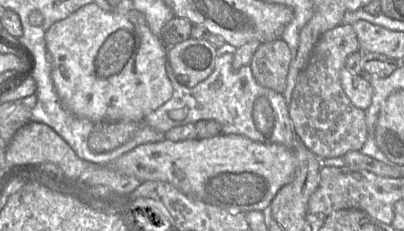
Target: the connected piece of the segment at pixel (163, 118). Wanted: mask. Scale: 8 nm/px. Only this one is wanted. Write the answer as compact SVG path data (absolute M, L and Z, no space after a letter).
M232 48L219 54L212 73L205 80L190 88L177 81L167 60L166 73L173 88L172 97L158 109L149 113L144 119L144 125L166 133L174 127L213 119L220 124L221 134L236 134L261 143L282 144L292 151L293 123L283 94L261 86L255 80L250 65L234 70L232 60L235 50Z

